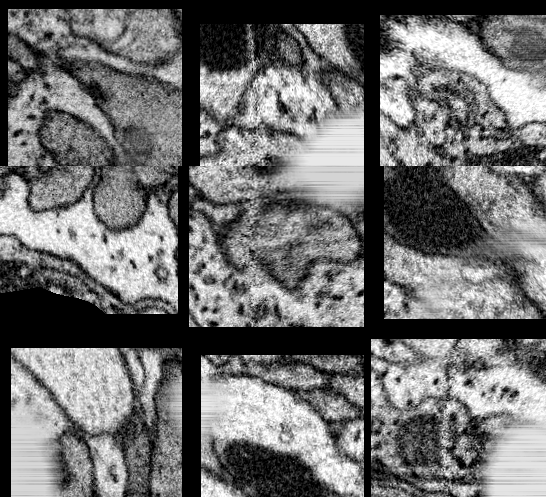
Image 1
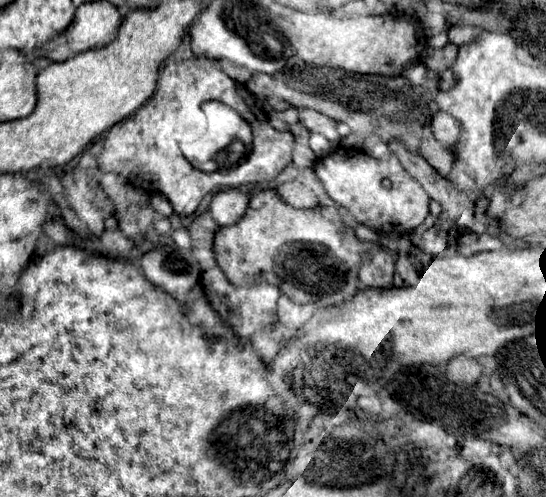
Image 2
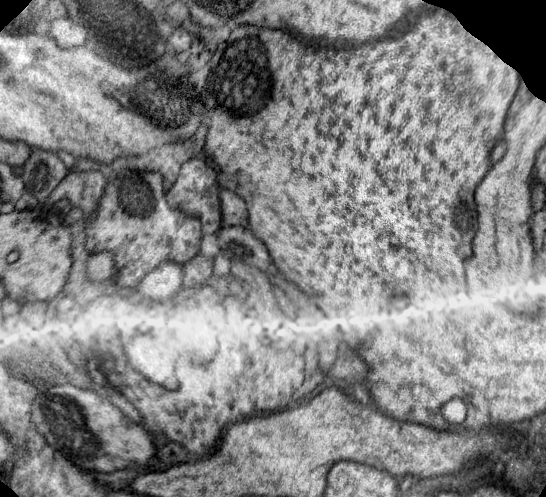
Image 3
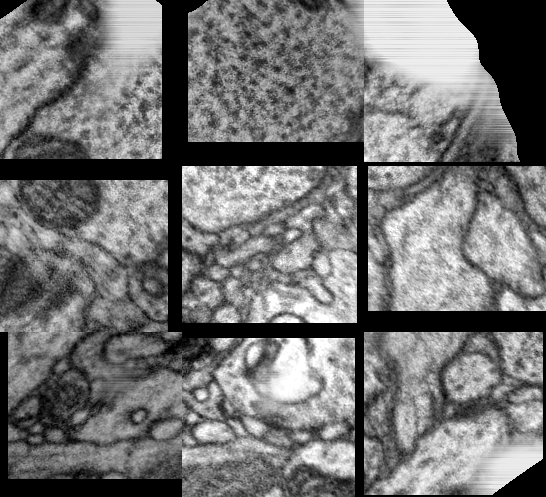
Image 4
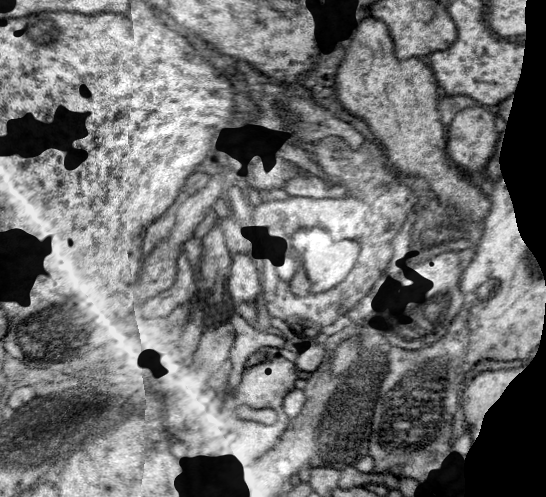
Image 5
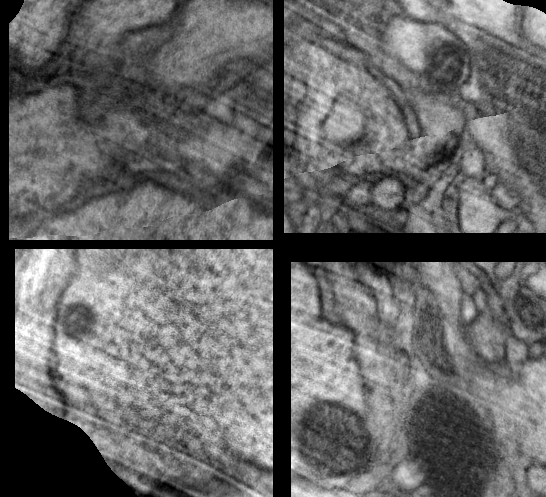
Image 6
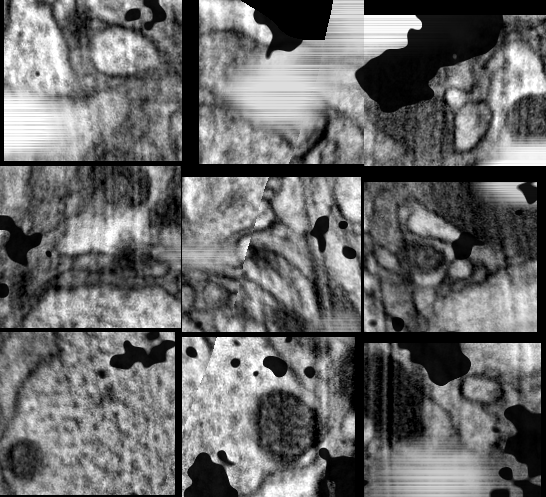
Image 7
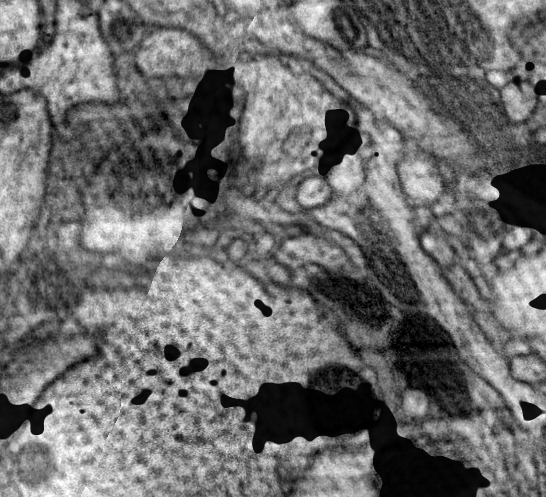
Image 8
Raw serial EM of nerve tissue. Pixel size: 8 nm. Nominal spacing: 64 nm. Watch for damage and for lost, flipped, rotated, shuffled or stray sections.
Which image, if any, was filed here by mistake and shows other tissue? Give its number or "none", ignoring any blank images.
1

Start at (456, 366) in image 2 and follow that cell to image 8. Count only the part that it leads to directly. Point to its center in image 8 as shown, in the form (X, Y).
(531, 369)

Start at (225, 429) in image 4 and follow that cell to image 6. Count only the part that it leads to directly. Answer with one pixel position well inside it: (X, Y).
(472, 163)

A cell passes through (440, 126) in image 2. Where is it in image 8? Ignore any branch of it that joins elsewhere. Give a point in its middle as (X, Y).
(520, 98)

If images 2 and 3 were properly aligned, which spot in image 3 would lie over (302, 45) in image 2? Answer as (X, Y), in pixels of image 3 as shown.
(29, 400)

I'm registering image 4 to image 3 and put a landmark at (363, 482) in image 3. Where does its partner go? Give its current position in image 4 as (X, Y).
(484, 234)

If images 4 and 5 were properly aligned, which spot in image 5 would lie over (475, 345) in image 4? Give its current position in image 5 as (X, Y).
(447, 106)

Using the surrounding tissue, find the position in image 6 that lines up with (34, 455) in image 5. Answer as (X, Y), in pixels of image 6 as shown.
(487, 474)

